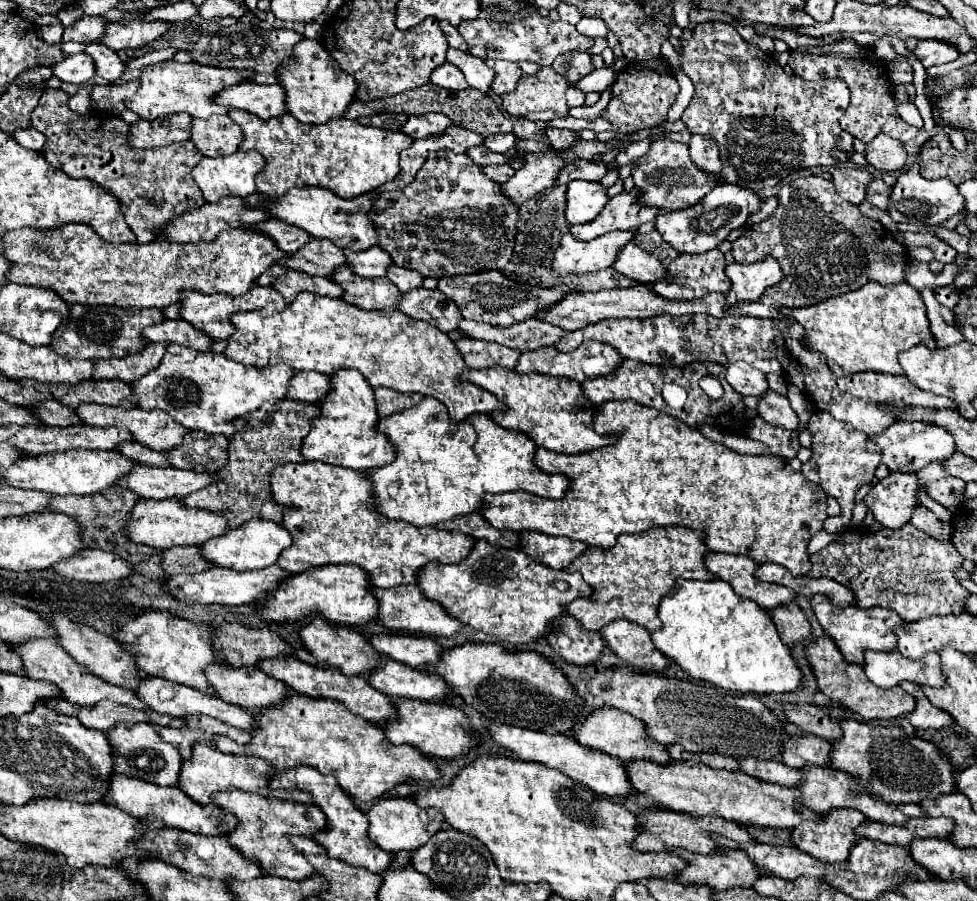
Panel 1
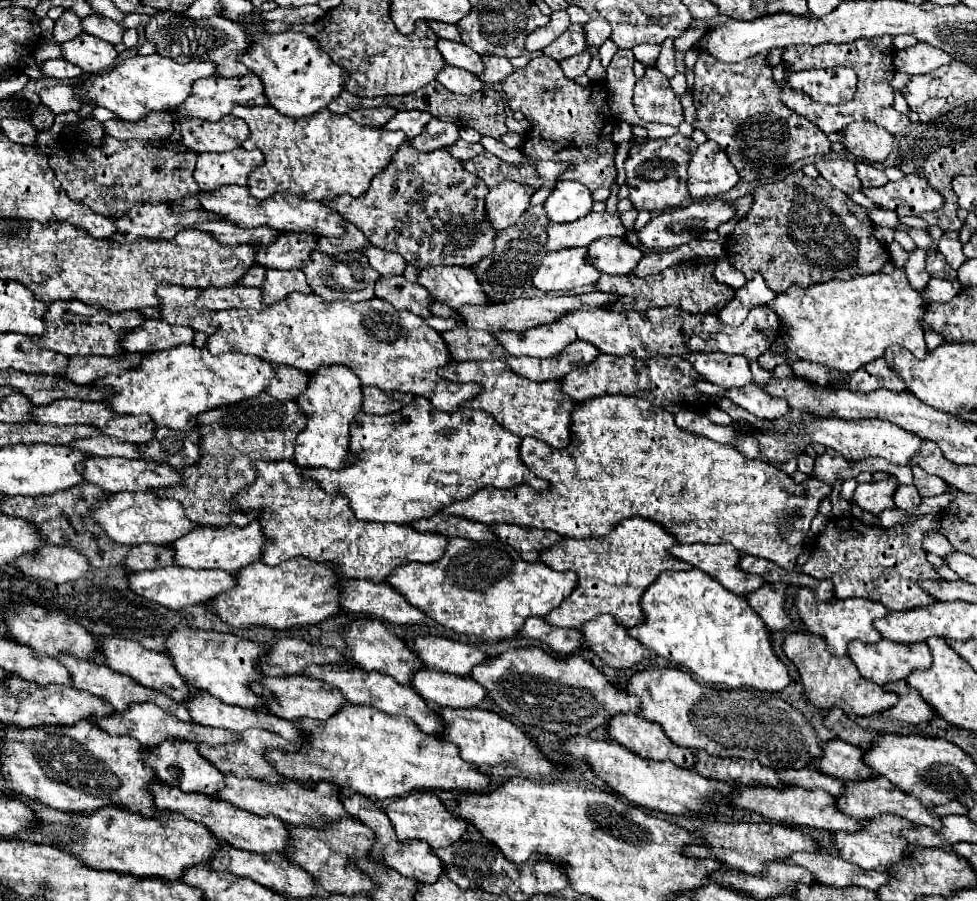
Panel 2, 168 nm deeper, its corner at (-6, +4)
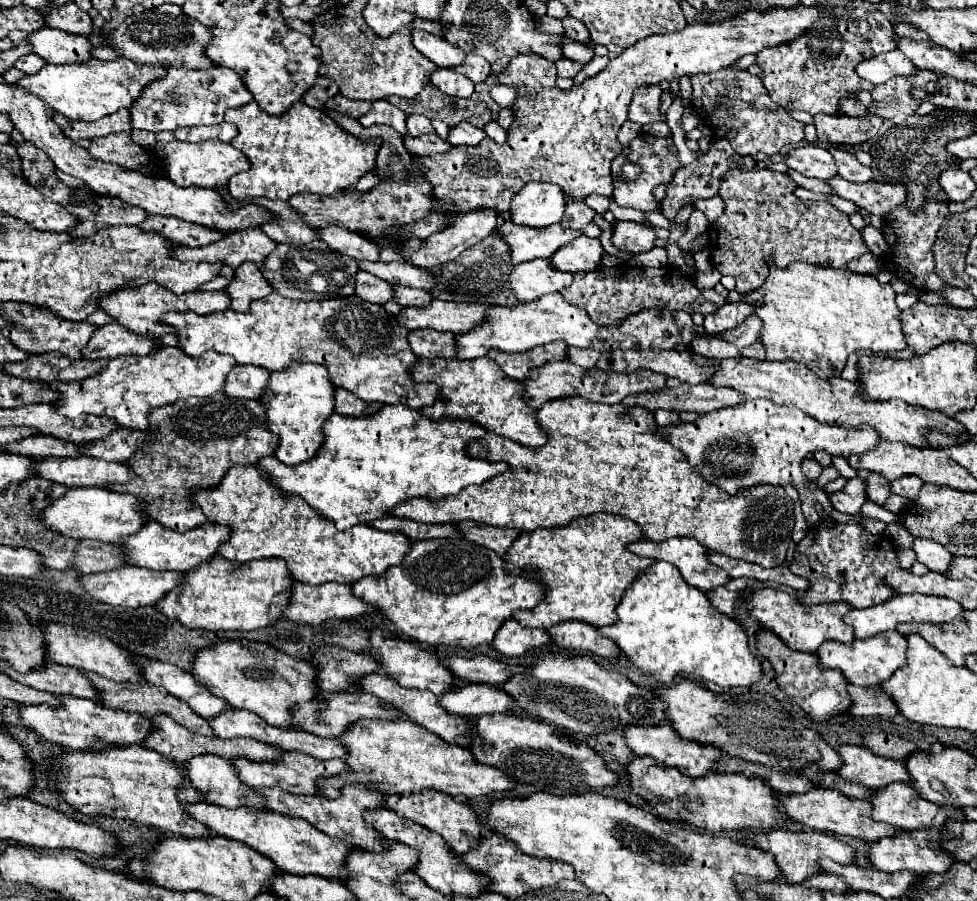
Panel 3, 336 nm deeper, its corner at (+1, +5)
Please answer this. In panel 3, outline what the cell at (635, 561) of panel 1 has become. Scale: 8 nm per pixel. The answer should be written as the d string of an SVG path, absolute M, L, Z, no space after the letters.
M608 512L580 516L566 526L520 532L502 558L506 572L526 576L526 568L534 568L546 594L532 610L514 612L514 620L526 628L542 630L566 620L580 620L590 626L616 622L618 614L614 614L614 610L626 586L654 562L652 558L642 558L626 550L626 544L642 538L642 530L634 522L622 516L610 516Z

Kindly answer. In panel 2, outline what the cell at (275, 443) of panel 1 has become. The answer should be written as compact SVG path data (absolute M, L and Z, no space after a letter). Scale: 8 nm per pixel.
M261 393L257 399L247 399L245 403L237 403L233 407L219 407L207 411L205 415L197 417L201 437L201 463L193 467L185 467L181 471L185 483L173 489L155 491L165 497L177 499L185 505L185 515L195 521L197 525L237 525L245 527L249 521L261 515L259 509L253 511L233 511L231 503L241 489L253 485L257 479L255 463L259 459L265 461L279 461L279 459L293 459L295 439L299 431L305 427L305 413L295 401L279 401L271 399L271 395Z

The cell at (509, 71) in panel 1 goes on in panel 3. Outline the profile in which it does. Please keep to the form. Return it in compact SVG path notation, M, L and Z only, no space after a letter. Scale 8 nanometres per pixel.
M466 54L464 62L460 66L454 68L456 72L468 76L472 82L484 82L490 74L490 64L484 60L484 58L478 58L476 54Z

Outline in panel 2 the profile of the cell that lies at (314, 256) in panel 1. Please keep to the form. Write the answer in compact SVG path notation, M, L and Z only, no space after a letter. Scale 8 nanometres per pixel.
M281 233L273 245L261 245L257 263L269 269L297 269L311 263L311 253L317 249L319 237L313 233Z

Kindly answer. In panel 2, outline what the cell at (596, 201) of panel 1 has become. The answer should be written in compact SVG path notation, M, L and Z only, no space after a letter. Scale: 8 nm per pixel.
M561 181L545 201L545 211L553 223L569 223L593 211L591 191L579 181Z

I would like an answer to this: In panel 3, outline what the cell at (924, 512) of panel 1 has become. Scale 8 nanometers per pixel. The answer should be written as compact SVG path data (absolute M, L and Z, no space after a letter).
M870 474L866 480L866 498L874 504L884 504L890 496L890 486L880 474Z

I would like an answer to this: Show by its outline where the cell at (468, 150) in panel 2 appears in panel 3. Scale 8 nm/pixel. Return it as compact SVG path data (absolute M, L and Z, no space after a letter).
M434 132L426 134L422 138L414 138L414 136L406 134L406 136L402 136L402 140L404 140L406 150L410 154L416 154L416 156L428 156L428 154L436 154L436 152L444 152L444 150L450 150L452 148L446 140L442 140Z

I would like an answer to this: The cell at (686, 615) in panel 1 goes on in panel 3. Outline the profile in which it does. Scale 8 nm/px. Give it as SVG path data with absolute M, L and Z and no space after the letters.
M662 560L642 570L626 588L616 614L616 624L596 630L614 640L632 666L662 684L670 684L678 674L688 674L696 680L714 682L720 688L736 688L750 686L762 676L760 660L750 654L742 626L714 610L704 592L686 584L678 570Z

